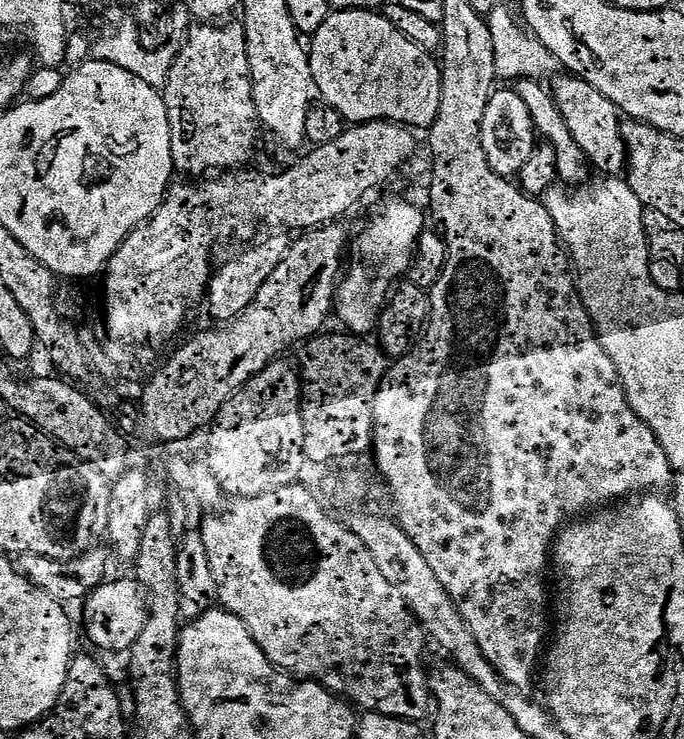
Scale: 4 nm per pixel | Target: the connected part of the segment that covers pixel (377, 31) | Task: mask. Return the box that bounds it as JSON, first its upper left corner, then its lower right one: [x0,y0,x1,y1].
[309,9,441,130]

